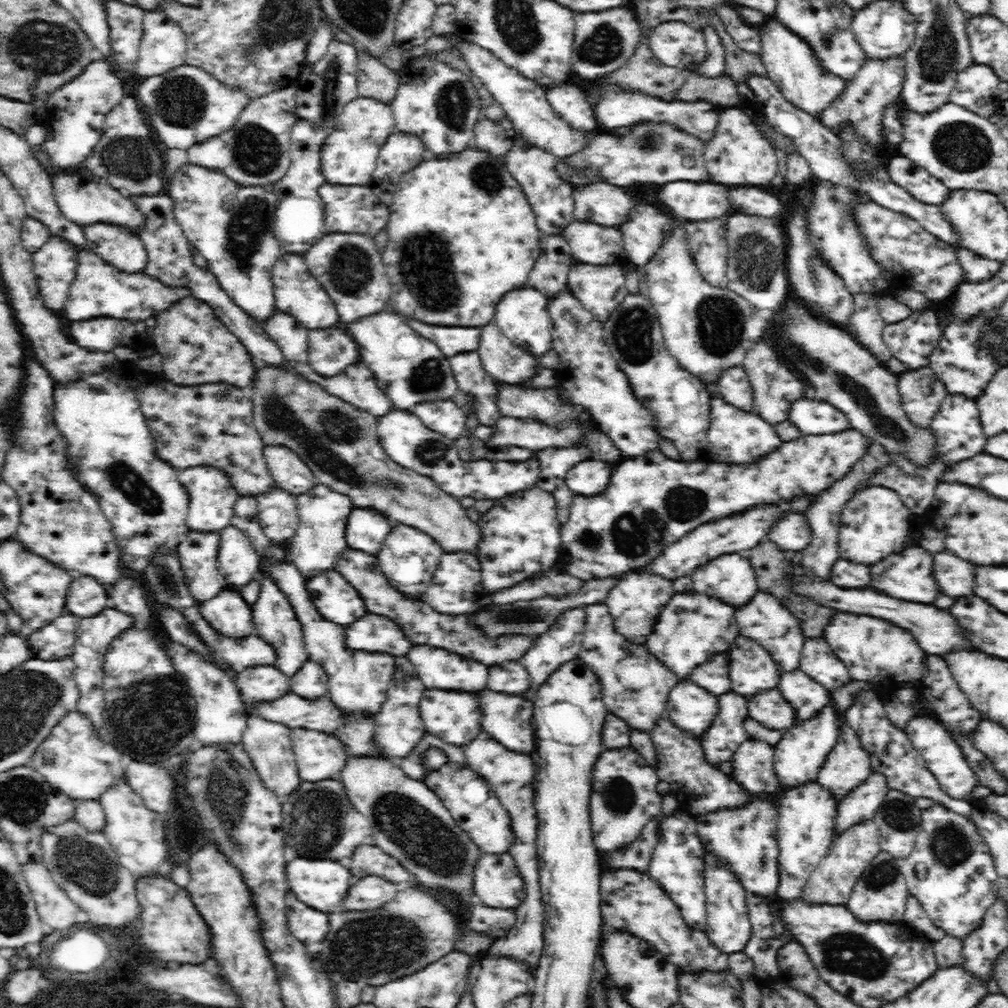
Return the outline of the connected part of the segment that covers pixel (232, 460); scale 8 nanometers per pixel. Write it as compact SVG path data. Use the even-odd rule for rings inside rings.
M164 380L151 384L144 381L136 388L138 388L140 410L153 436L154 452L157 453L158 459L166 461L178 471L196 465L222 468L226 476L229 476L230 483L242 496L255 497L276 487L274 479L270 478L271 474L262 454L266 446L253 424L253 401L244 396L242 388L226 383L186 386Z

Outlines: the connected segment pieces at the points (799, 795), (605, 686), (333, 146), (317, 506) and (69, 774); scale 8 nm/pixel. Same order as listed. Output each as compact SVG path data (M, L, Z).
M816 780L804 786L786 790L782 800L777 800L778 818L776 826L779 846L779 885L777 895L784 900L801 898L810 874L827 855L833 844L834 824L836 824L838 801L830 790Z
M594 603L590 606L594 608L590 608L590 620L586 620L582 652L578 657L590 665L599 678L607 712L626 721L632 731L651 734L657 720L666 715L664 708L667 706L668 694L670 688L678 684L678 676L674 676L669 668L664 668L644 644L634 644L614 631L612 616L608 614L605 604Z
M360 96L351 100L344 106L344 110L340 114L336 126L333 126L330 130L321 148L321 171L323 176L330 184L360 187L369 185L373 179L373 172L375 171L382 145L391 134L396 132L396 121L389 104L384 104L378 100L374 100L374 98L362 98Z
M318 483L310 492L298 494L296 497L300 524L294 538L288 544L286 559L298 568L304 577L312 579L322 575L324 570L332 570L334 562L348 548L344 534L350 508L354 508L354 504L350 504L346 496Z
M70 711L68 714L64 714L56 726L52 728L48 738L38 746L33 756L30 757L31 762L26 767L42 773L46 782L76 802L97 800L108 788L113 787L115 783L121 780L122 776L125 776L124 768L120 766L122 764L120 762L122 753L104 740L103 733L95 732L92 721L78 711Z

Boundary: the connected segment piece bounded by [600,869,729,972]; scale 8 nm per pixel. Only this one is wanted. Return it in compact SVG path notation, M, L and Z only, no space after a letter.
M611 869L601 874L601 915L605 929L626 931L650 943L650 946L685 972L728 970L728 954L719 951L705 931L694 930L678 912L678 906L648 872Z

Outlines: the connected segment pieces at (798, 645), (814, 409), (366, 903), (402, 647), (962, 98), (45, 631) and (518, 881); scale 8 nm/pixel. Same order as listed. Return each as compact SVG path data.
M758 591L748 604L735 610L735 617L739 626L739 634L747 636L768 650L780 672L792 672L794 669L800 669L802 644L806 638L802 634L802 629L795 616L780 604L776 597Z
M806 398L790 404L788 421L798 428L800 436L839 433L850 429L847 416L834 405Z
M377 875L354 879L342 902L342 910L362 911L378 908L392 900L396 892L396 883L388 882Z
M366 614L362 620L356 620L346 628L346 644L350 648L366 650L366 652L390 652L392 656L404 656L412 642L406 640L398 624L388 620L386 616Z
M973 64L965 68L956 78L949 100L962 108L990 117L1000 113L1002 100L999 97L999 82L992 67Z
M64 614L52 620L48 626L26 637L30 654L42 660L58 660L73 653L77 619L72 614Z
M483 853L474 866L474 893L480 904L502 909L518 908L525 896L525 882L510 853Z

